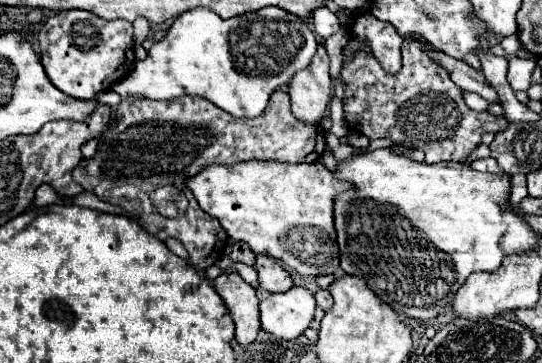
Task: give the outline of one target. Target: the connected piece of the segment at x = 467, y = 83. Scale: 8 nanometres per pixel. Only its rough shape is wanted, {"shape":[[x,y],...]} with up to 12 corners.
{"shape":[[426,51],[440,63],[452,81],[490,103],[498,93],[486,83],[482,71],[440,51]]}

